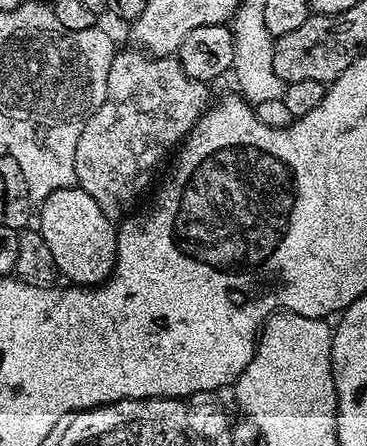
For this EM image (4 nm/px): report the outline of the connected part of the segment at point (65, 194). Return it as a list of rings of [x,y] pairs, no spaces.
[[[78,185],[75,187],[67,187],[66,189],[58,189],[54,193],[50,193],[50,197],[46,197],[39,204],[38,223],[39,219],[40,224],[38,224],[38,230],[40,236],[44,238],[46,245],[50,248],[57,272],[63,278],[65,275],[68,278],[65,280],[69,284],[99,285],[111,276],[114,265],[116,264],[117,228],[114,226],[110,216],[102,213],[102,209],[98,209],[98,201],[94,201],[94,197],[90,197],[90,193],[86,193]]]

